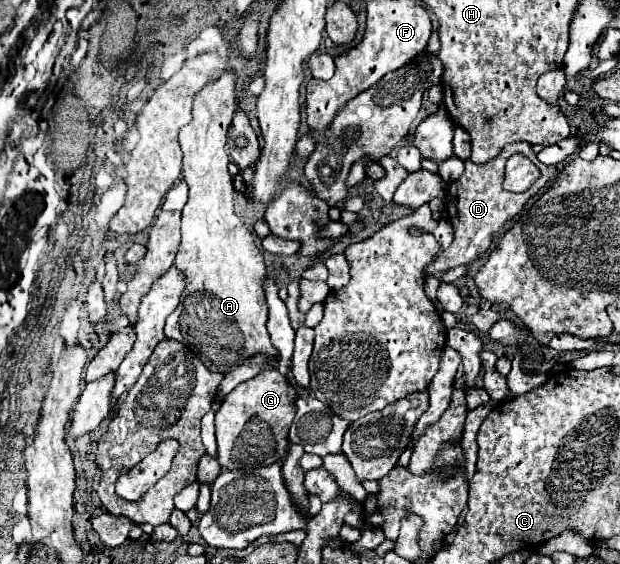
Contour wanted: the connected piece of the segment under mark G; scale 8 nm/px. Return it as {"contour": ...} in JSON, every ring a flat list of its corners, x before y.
{"contour":[[277,369,261,371,257,377,237,385,215,415,219,465,225,469,251,469,285,459,289,451,287,431,295,415,295,387,289,387]]}

